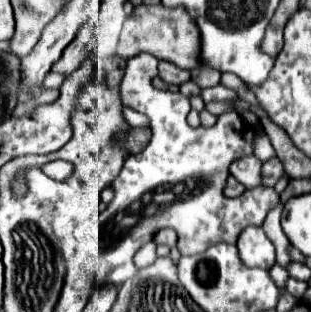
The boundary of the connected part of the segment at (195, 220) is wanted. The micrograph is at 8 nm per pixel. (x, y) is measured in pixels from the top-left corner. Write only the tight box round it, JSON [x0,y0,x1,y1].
[99,52,279,284]

